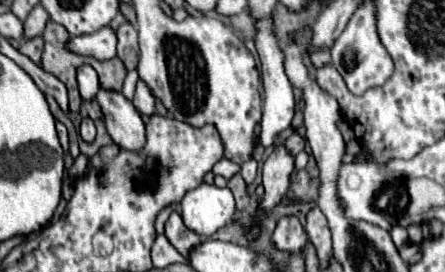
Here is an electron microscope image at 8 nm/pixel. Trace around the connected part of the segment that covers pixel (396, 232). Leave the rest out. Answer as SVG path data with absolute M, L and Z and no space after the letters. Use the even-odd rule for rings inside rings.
M394 224L394 226L390 228L390 236L392 236L392 240L394 240L394 244L396 244L396 246L404 246L404 244L408 244L406 228L404 228L404 226L400 226L400 224Z

